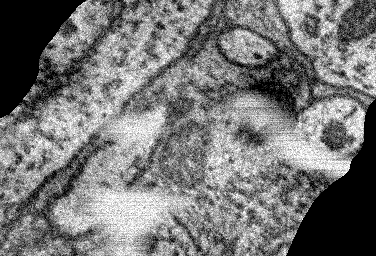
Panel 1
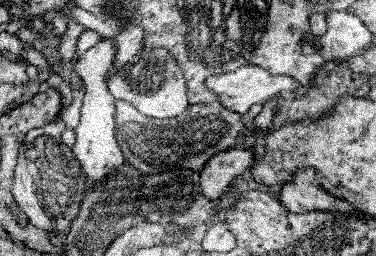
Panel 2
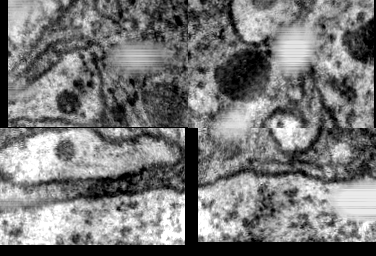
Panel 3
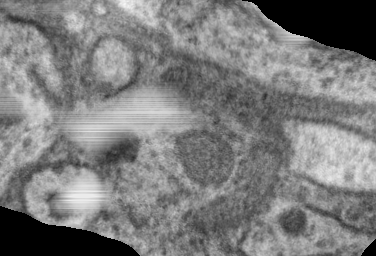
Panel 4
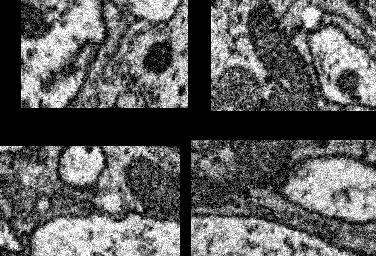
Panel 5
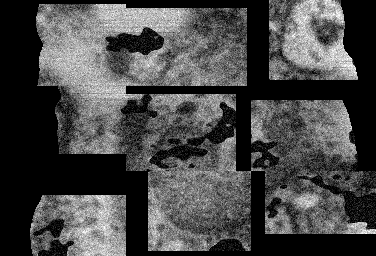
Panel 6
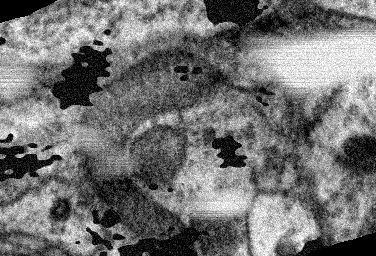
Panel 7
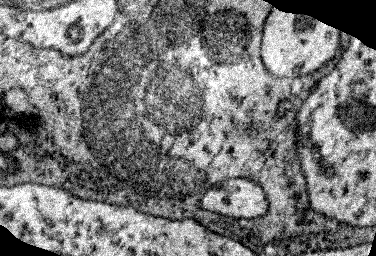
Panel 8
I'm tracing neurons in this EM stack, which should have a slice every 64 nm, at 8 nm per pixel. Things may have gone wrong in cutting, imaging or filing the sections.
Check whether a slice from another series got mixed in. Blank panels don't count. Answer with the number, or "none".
2

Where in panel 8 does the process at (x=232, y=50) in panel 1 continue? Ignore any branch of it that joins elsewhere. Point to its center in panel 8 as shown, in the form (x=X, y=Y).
(x=238, y=199)

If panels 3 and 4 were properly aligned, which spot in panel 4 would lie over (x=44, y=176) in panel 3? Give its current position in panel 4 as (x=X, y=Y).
(x=342, y=136)

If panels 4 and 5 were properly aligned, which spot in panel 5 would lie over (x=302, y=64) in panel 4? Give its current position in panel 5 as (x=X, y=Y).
(x=258, y=246)

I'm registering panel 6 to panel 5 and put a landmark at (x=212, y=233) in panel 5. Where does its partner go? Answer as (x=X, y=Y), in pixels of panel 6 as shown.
(x=105, y=138)

